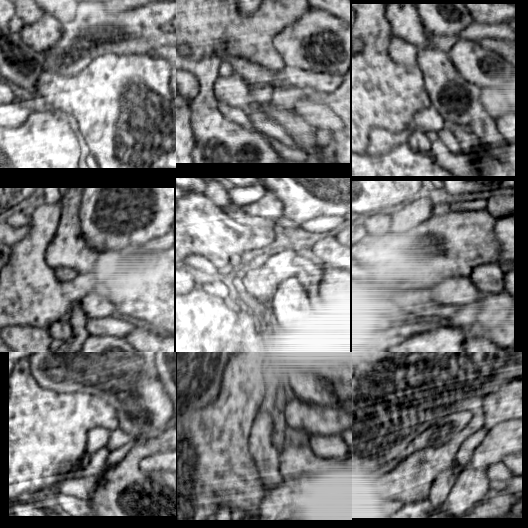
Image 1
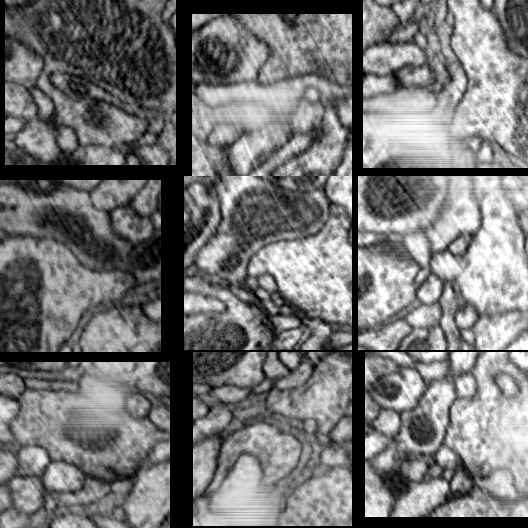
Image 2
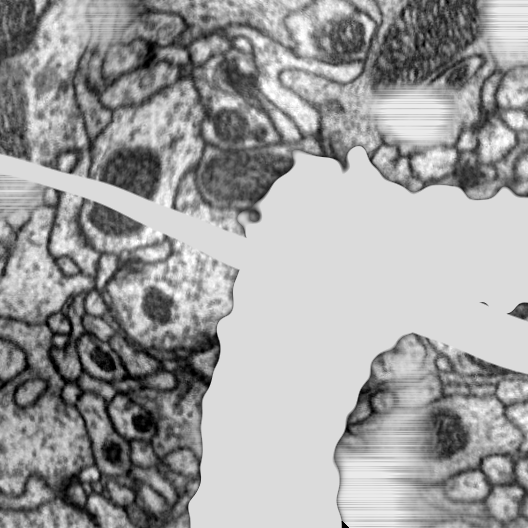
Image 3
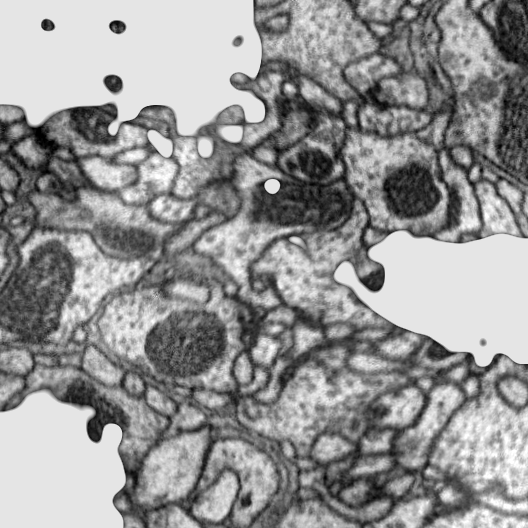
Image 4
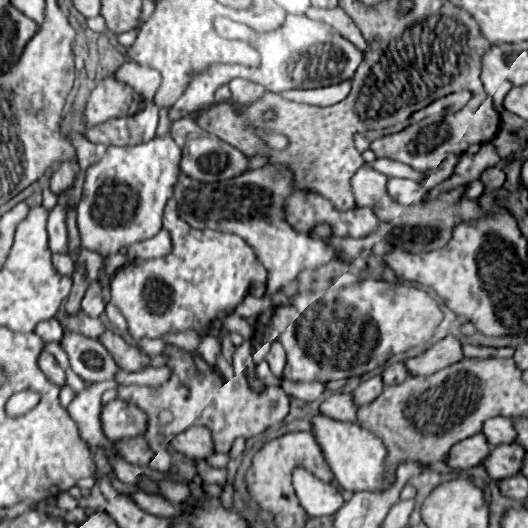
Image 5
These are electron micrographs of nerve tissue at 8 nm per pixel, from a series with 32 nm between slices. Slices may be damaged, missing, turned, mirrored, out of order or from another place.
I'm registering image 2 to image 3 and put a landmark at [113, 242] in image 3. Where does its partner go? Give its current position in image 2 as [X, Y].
[409, 222]

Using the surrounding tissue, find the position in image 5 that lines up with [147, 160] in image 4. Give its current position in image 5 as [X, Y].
[381, 172]

